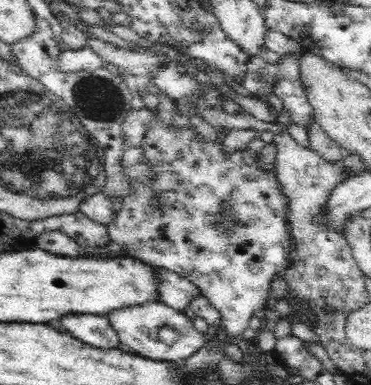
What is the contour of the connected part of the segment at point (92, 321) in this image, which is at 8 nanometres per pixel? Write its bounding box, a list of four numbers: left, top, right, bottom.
[58,312,120,351]

